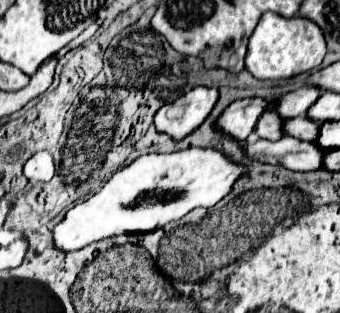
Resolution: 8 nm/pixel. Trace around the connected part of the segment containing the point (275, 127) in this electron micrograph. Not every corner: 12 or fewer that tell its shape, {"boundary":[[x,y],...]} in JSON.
{"boundary":[[276,112],[262,114],[256,134],[266,140],[284,136],[284,118]]}

